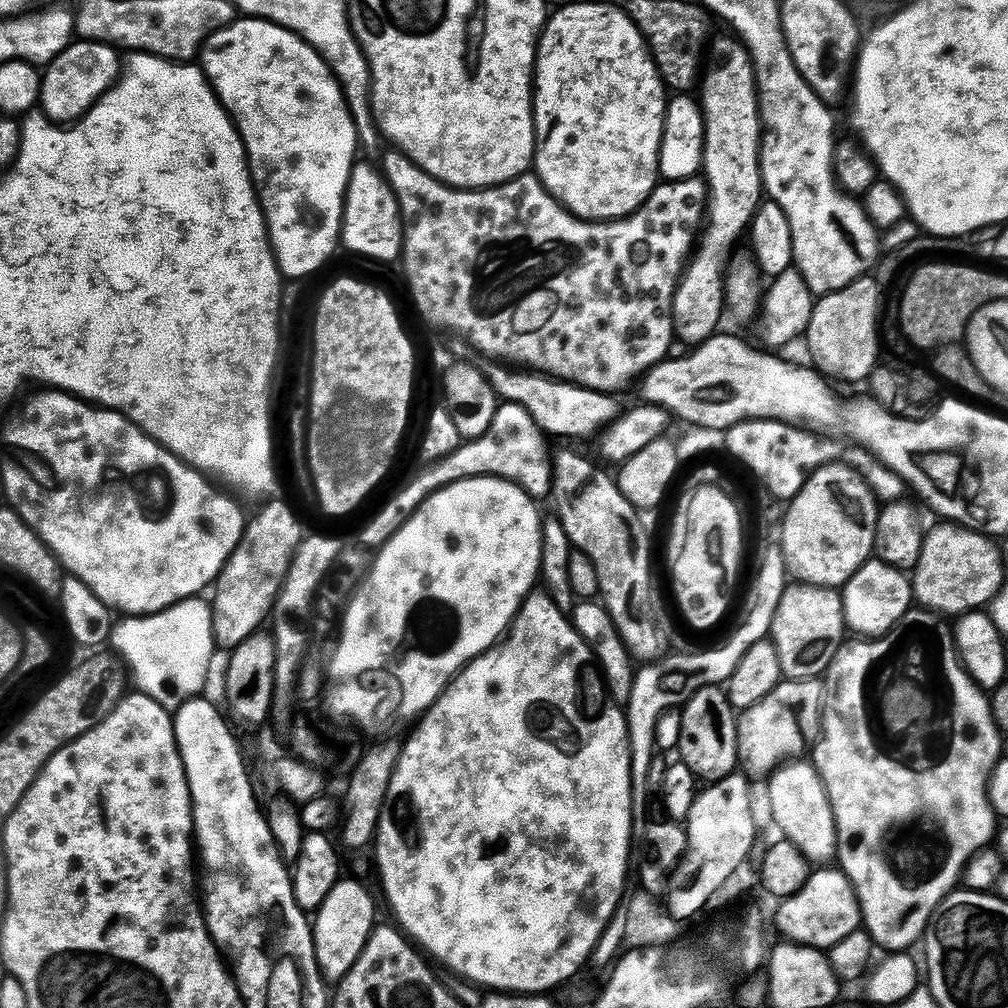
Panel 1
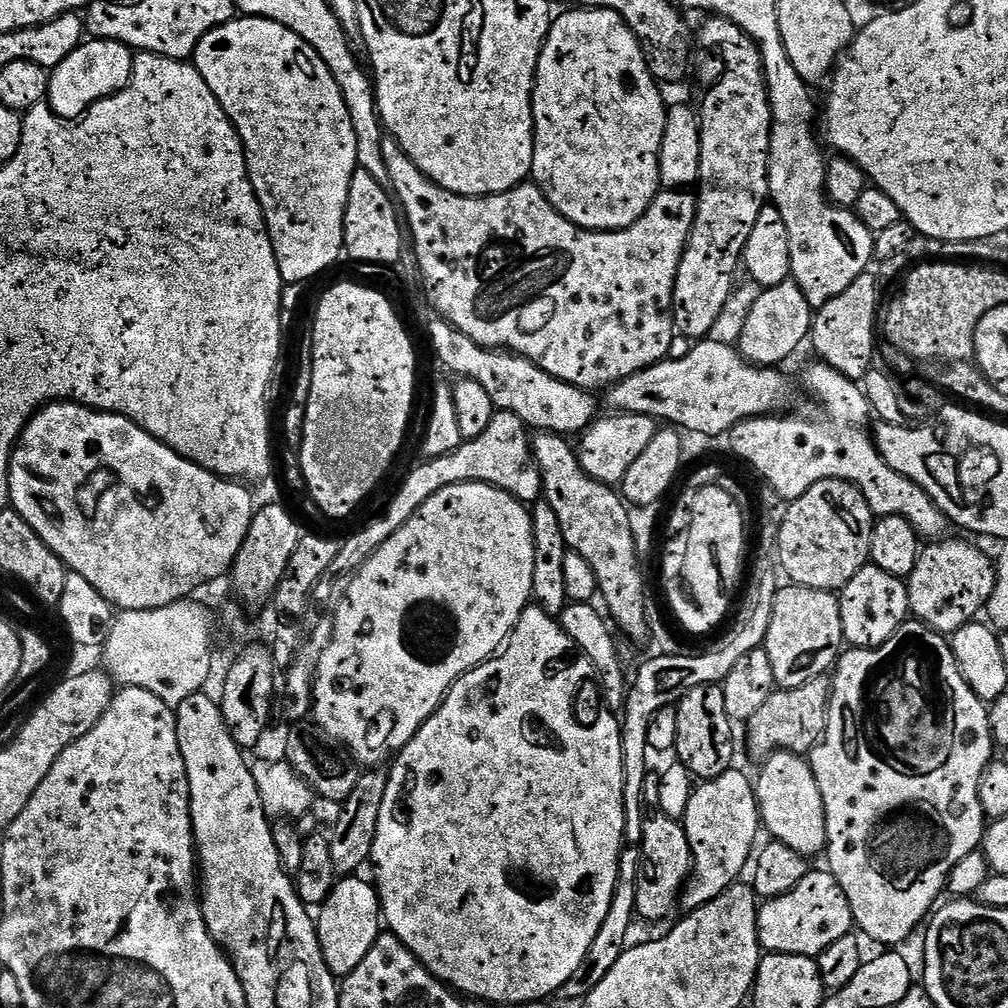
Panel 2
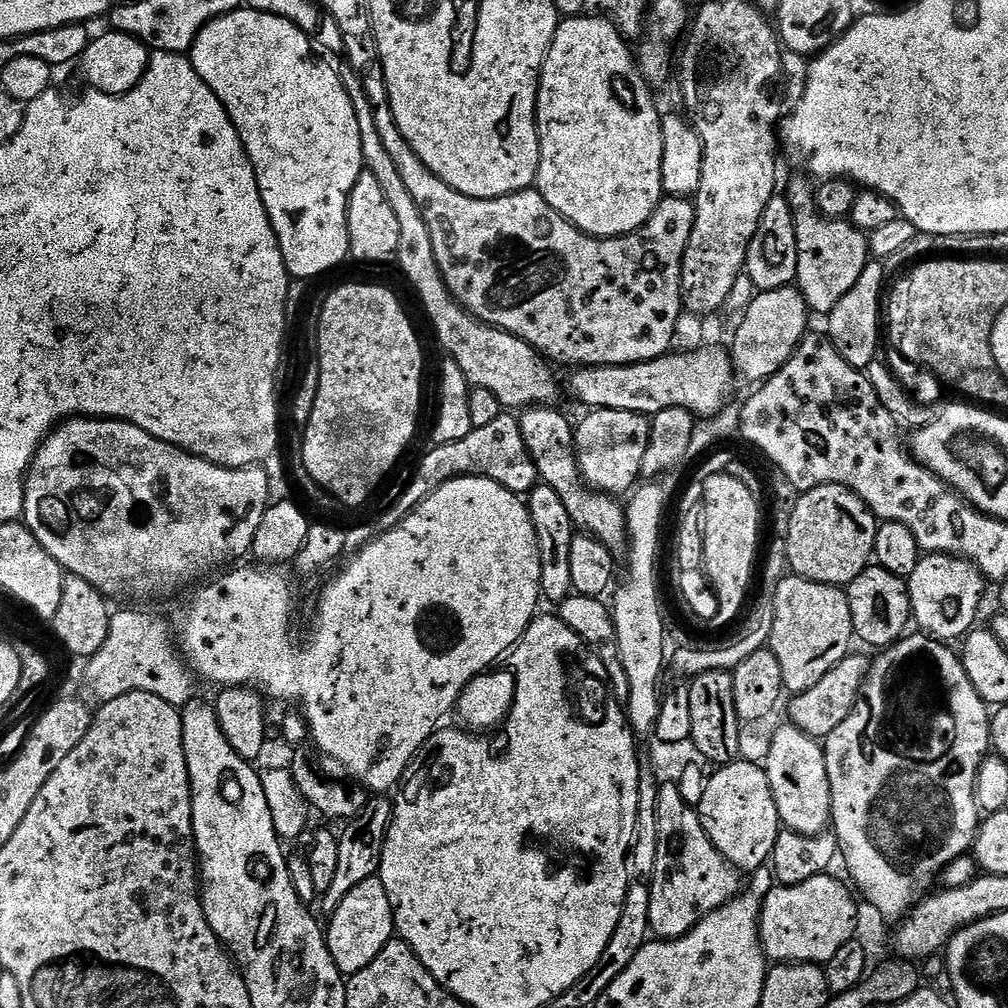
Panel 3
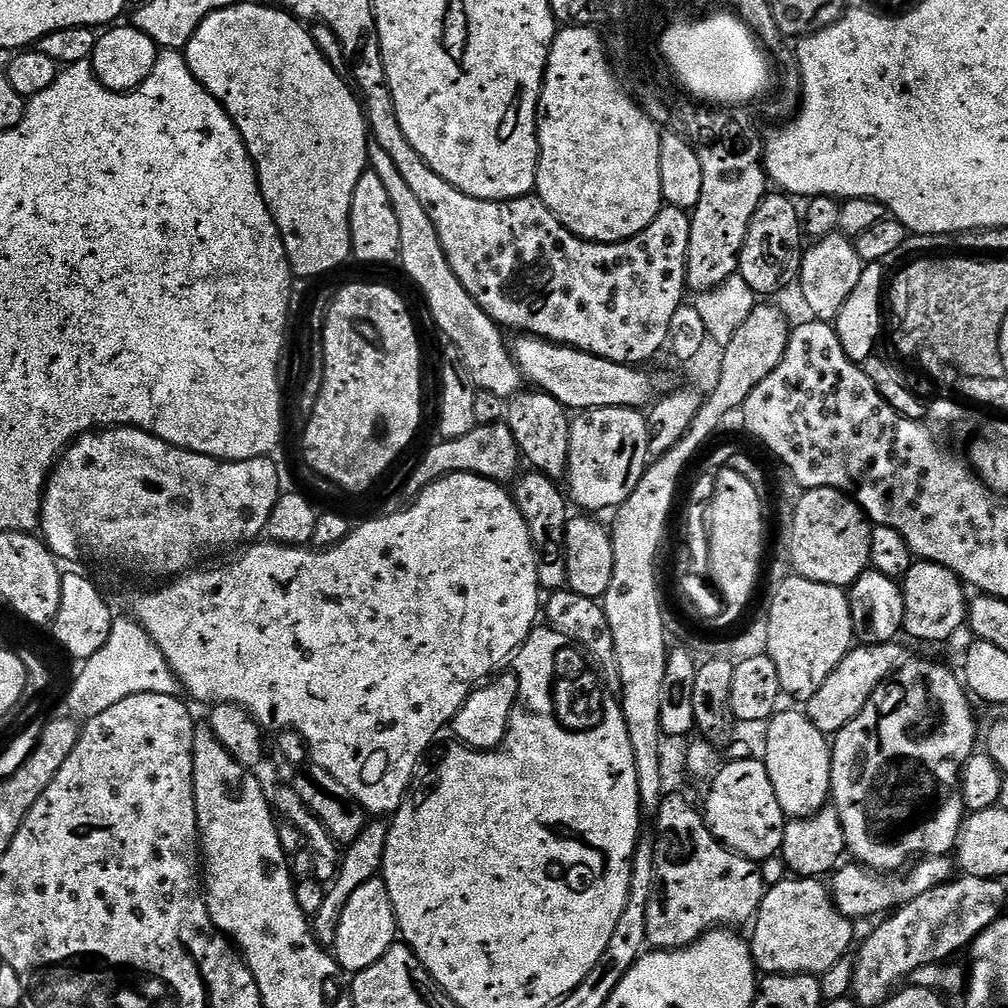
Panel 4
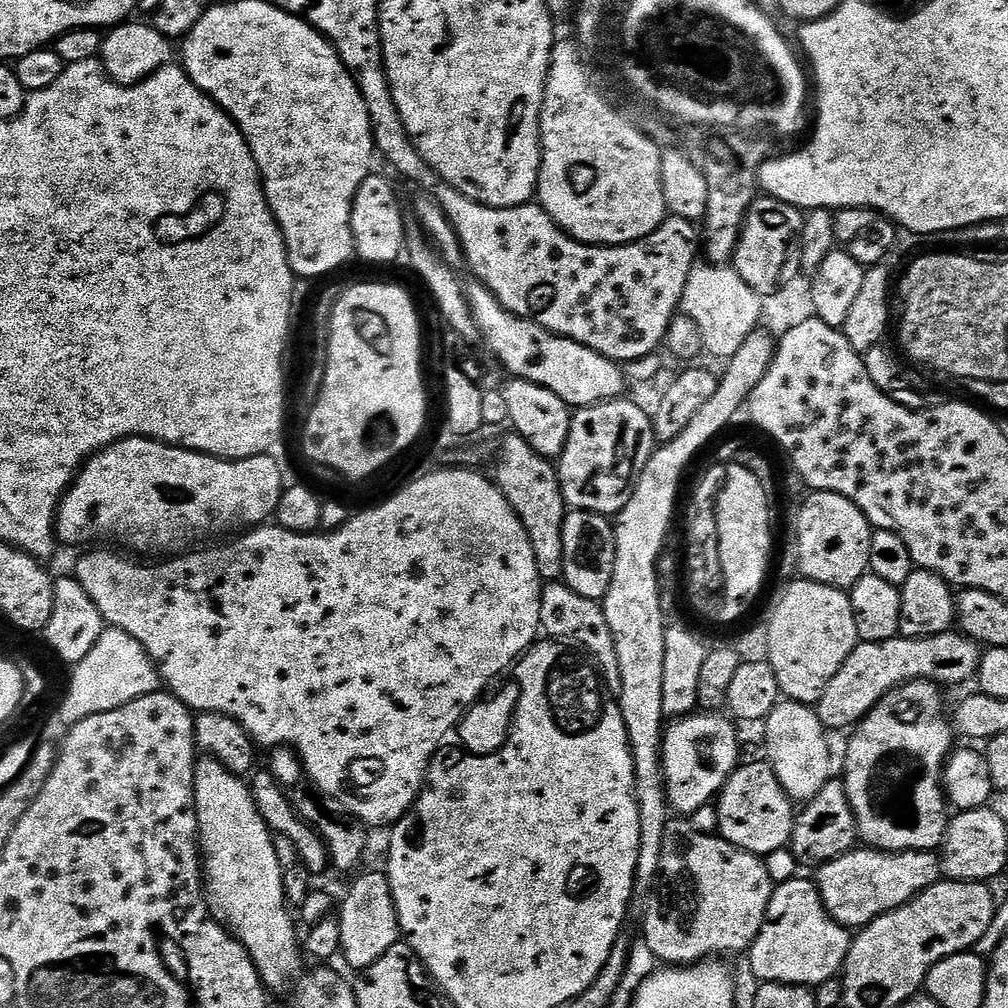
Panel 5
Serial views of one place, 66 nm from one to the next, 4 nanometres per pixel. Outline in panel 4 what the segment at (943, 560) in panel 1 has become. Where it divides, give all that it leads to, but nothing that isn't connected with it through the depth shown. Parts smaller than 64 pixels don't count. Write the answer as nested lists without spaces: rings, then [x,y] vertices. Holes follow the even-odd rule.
[[[932,560],[913,563],[912,569],[902,578],[902,587],[905,614],[903,631],[909,632],[914,639],[936,644],[939,640],[950,639],[960,627],[965,627],[970,596],[964,581],[946,570],[946,566],[938,566]]]

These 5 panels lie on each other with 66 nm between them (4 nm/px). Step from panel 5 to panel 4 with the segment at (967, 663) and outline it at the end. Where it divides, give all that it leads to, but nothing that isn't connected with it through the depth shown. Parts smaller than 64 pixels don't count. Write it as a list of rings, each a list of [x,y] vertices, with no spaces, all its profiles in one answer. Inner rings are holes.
[[[900,642],[853,647],[847,658],[834,670],[834,674],[822,682],[822,690],[818,690],[818,694],[806,702],[806,714],[810,722],[826,734],[841,732],[851,720],[862,714],[874,690],[878,690],[878,686],[889,679],[905,659],[906,653]]]

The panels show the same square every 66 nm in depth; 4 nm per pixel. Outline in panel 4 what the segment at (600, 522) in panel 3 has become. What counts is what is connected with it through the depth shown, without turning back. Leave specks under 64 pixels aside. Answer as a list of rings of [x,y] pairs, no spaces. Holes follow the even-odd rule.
[[[524,390],[507,401],[506,422],[514,434],[514,442],[518,442],[521,457],[527,463],[529,460],[535,471],[554,481],[559,481],[567,473],[572,429],[569,409],[548,392]]]

